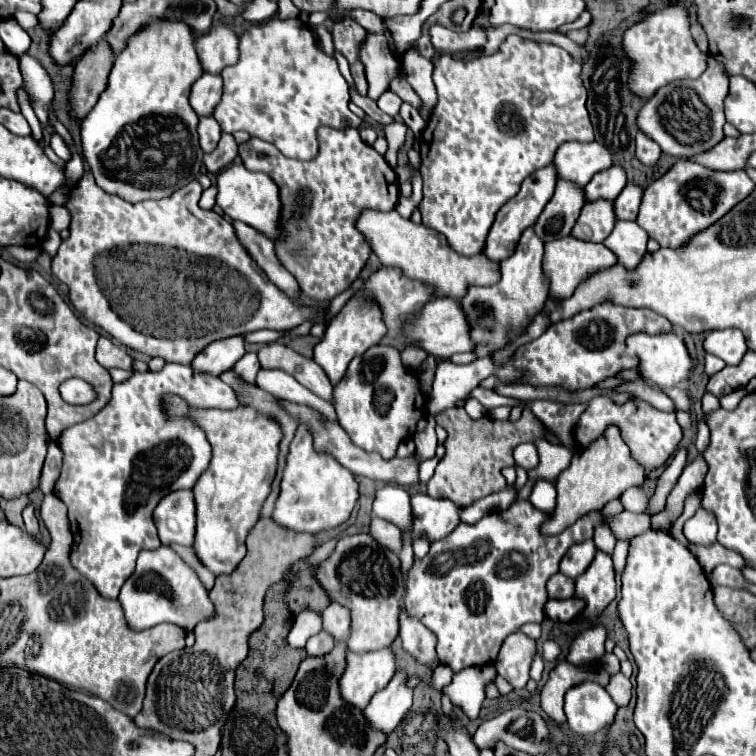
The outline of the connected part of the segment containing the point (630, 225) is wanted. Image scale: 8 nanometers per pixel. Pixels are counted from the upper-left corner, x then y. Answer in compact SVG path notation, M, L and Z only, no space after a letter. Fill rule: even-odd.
M616 222L612 234L604 240L604 244L608 244L608 248L616 254L618 264L622 264L626 270L636 268L642 262L646 242L646 232L634 222Z

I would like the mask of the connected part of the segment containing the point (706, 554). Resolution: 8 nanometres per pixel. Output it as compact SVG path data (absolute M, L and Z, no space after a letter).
M688 544L688 550L698 558L698 562L702 566L716 566L716 564L732 564L732 562L740 562L740 556L732 550L720 548L720 544L710 544L708 548L696 548L696 544Z

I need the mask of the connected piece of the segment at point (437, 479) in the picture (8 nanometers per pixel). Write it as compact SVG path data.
M448 408L444 412L438 412L434 416L436 424L442 426L448 432L448 438L444 442L446 454L438 462L434 476L426 484L426 494L430 498L446 498L460 508L470 506L480 496L488 496L494 492L500 492L506 488L506 480L500 474L504 466L512 466L512 450L522 442L532 442L534 438L544 438L544 426L538 422L538 418L524 410L522 418L518 422L494 422L490 418L472 420L464 408Z

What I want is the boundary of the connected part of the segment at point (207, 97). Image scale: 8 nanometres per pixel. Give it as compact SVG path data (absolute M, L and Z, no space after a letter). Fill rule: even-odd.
M202 74L190 92L190 106L198 116L210 116L222 96L222 78Z

